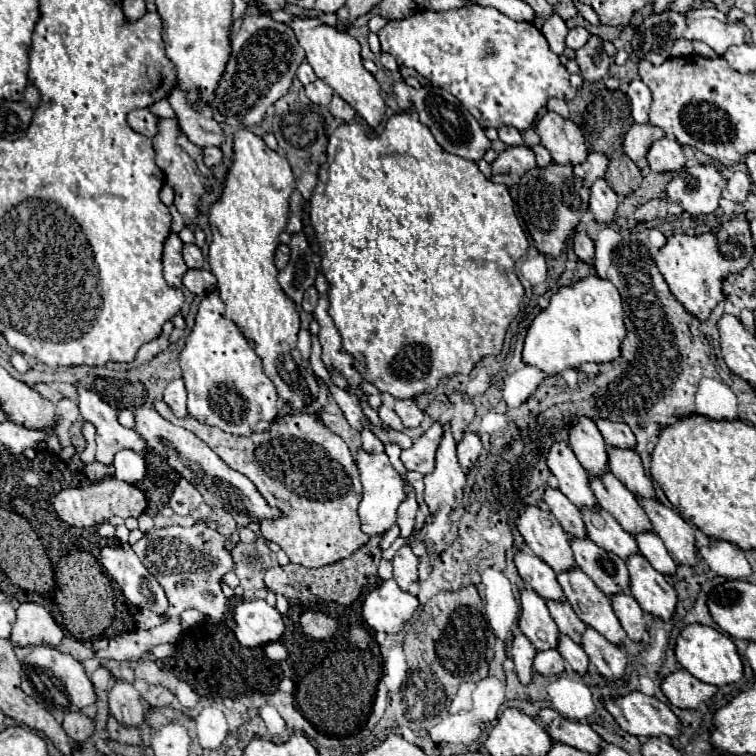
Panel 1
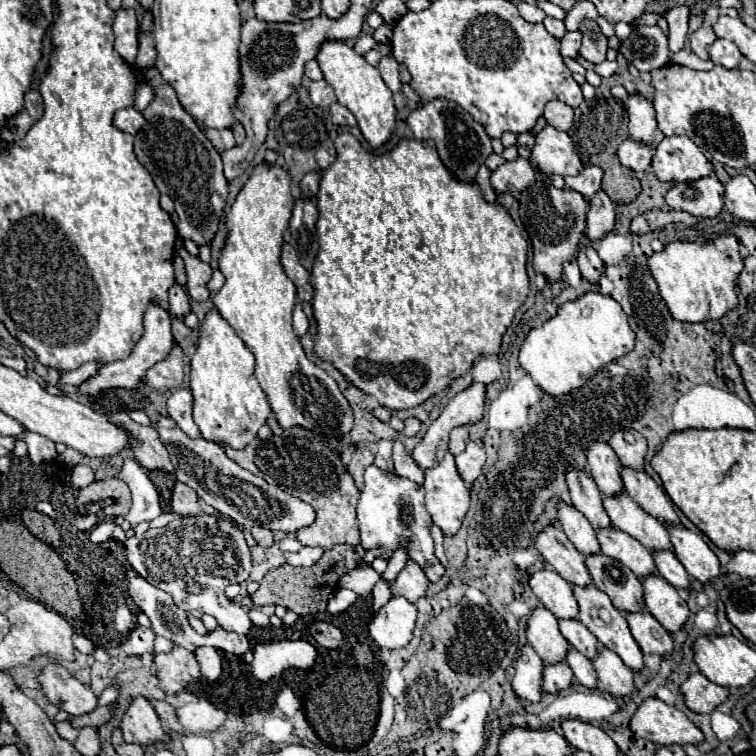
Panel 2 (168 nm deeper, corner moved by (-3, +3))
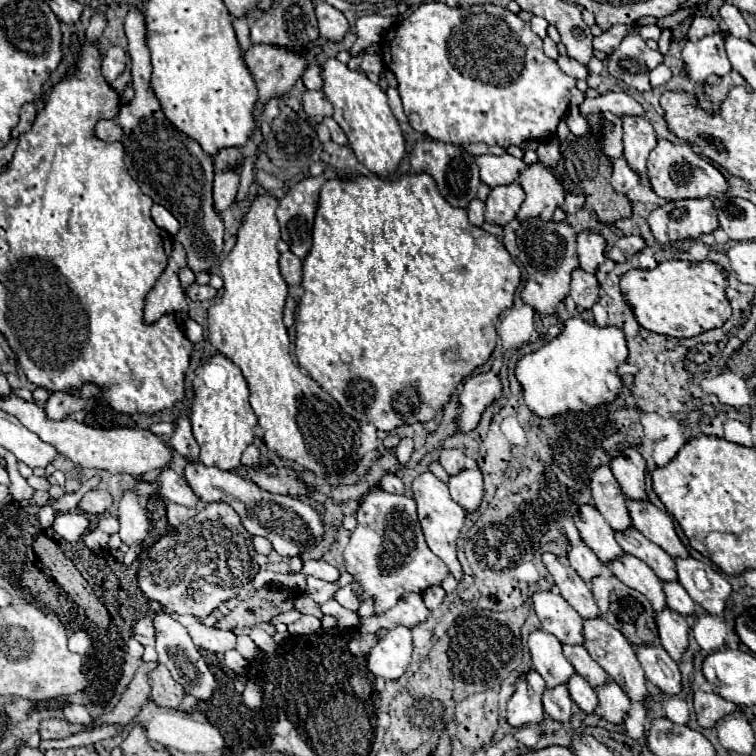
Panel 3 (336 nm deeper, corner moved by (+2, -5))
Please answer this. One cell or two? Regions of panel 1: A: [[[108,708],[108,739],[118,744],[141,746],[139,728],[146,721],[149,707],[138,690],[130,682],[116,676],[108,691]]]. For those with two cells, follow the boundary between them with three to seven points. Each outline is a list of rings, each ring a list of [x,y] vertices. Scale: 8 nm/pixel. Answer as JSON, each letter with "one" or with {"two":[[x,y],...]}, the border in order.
{"A":{"two":[[110,715],[122,725],[136,726],[138,728]]}}

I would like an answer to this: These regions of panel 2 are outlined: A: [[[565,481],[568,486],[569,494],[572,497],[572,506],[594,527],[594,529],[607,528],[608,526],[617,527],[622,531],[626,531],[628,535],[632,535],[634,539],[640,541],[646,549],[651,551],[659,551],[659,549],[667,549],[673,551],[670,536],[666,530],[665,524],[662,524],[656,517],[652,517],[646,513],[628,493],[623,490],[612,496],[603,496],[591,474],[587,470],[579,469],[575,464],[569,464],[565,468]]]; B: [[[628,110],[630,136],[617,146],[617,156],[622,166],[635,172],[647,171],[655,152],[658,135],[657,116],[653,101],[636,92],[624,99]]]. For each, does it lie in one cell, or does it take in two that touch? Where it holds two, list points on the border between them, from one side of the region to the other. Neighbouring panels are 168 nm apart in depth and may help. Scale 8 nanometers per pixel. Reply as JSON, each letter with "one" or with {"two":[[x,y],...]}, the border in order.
{"A":{"two":[[603,496],[602,505],[611,525]]},"B":{"two":[[629,136],[635,140],[655,144]]}}

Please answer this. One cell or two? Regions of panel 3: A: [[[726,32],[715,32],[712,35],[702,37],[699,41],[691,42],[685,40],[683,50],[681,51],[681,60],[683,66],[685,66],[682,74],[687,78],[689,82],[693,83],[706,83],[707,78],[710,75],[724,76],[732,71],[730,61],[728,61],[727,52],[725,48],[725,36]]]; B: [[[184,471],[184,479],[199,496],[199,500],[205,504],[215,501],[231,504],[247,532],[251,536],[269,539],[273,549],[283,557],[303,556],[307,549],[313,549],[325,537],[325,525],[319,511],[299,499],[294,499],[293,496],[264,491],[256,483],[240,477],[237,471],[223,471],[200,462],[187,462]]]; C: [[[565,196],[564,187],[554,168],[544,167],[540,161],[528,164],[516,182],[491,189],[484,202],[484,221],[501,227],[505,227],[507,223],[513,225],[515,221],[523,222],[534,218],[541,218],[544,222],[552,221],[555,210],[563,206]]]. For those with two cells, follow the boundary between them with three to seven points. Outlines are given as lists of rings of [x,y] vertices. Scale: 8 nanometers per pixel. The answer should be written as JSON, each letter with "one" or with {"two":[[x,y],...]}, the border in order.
{"A":"one","B":"one","C":{"two":[[515,182],[522,188],[525,195],[516,212],[516,220]]}}

